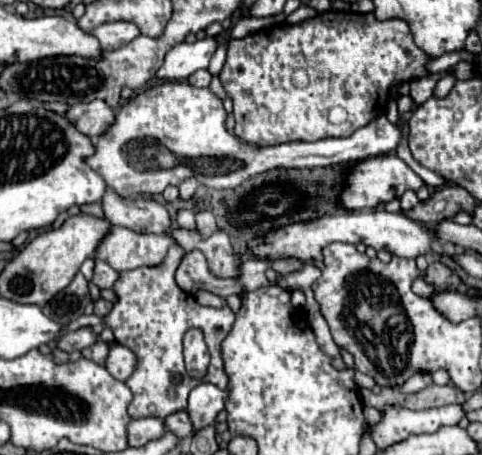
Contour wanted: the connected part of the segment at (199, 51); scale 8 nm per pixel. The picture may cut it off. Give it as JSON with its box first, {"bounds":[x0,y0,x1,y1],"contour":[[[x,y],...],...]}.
{"bounds":[156,37,218,81],"contour":[[[206,37],[196,43],[180,43],[166,55],[162,69],[156,73],[160,79],[182,81],[188,79],[198,69],[208,69],[210,57],[218,49],[214,37]]]}

